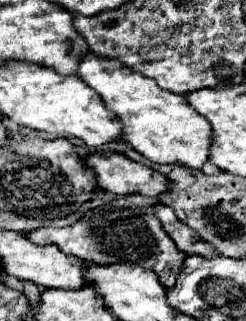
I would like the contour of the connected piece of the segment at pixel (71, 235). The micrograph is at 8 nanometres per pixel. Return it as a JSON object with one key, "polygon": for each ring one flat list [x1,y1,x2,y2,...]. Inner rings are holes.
{"polygon":[[121,201,115,205,107,205,103,209,91,211,77,219,67,227,39,227,35,231,23,231,23,235,37,245,57,245,63,253,75,255,85,263,129,263,139,265,143,269,151,269,157,273,165,287,173,287,173,279,177,279,177,271,181,271,181,263,185,255,177,251,175,243,163,231,161,221,135,205,123,207]]}

